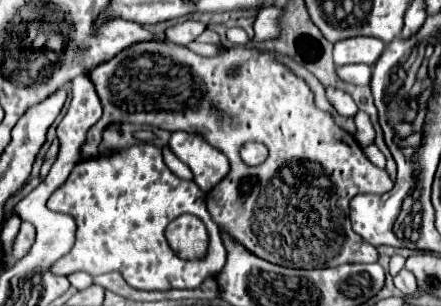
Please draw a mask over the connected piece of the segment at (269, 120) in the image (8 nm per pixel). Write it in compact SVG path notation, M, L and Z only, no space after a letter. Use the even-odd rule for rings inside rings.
M139 43L139 45L133 45L131 49L125 49L123 53L119 53L117 57L113 57L111 61L107 63L101 63L99 67L95 67L91 73L89 73L91 81L95 83L95 89L97 89L97 95L101 99L101 105L103 105L103 117L89 129L87 133L87 141L83 145L83 157L89 159L89 157L97 157L97 145L101 141L101 133L107 125L111 123L145 123L145 125L151 125L151 127L159 127L159 129L165 129L165 131L187 131L187 133L195 133L195 135L201 135L211 147L223 151L223 155L229 159L229 175L225 175L225 179L221 183L217 183L209 193L207 193L207 209L213 217L213 221L219 225L221 231L225 231L227 235L233 235L233 239L237 239L237 243L241 243L247 251L253 251L253 255L257 255L259 259L265 259L269 263L275 263L275 265L281 265L281 267L291 267L291 269L323 269L323 267L337 267L337 265L343 265L343 263L375 263L379 259L377 255L377 249L369 243L365 243L353 229L351 229L351 223L349 223L349 201L359 195L359 193L375 193L375 195L383 195L387 191L391 191L393 187L393 181L389 179L387 171L375 167L373 163L369 163L369 159L365 157L363 149L359 147L359 143L355 141L355 137L347 131L343 131L341 127L335 125L335 121L331 119L329 113L321 111L315 107L315 95L313 91L309 89L309 85L297 77L293 71L289 71L281 61L277 61L269 51L265 49L257 49L257 47L231 47L227 53L223 55L215 55L215 57L201 57L193 51L189 51L187 47L183 45L177 45L177 43ZM247 141L259 141L259 143L265 143L267 149L269 149L269 159L257 167L249 167L241 161L239 157L239 149L241 149L241 143L247 143ZM263 191L269 191L267 193L267 205L265 209L269 207L271 209L271 217L257 217L255 211L259 211L259 201L261 201L261 195Z

